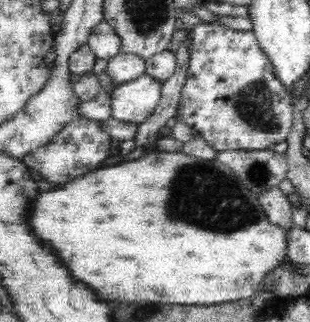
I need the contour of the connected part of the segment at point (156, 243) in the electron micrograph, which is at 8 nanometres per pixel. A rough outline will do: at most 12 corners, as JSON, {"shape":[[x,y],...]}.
{"shape":[[216,158],[36,191],[35,241],[101,302],[247,298],[286,234]]}

